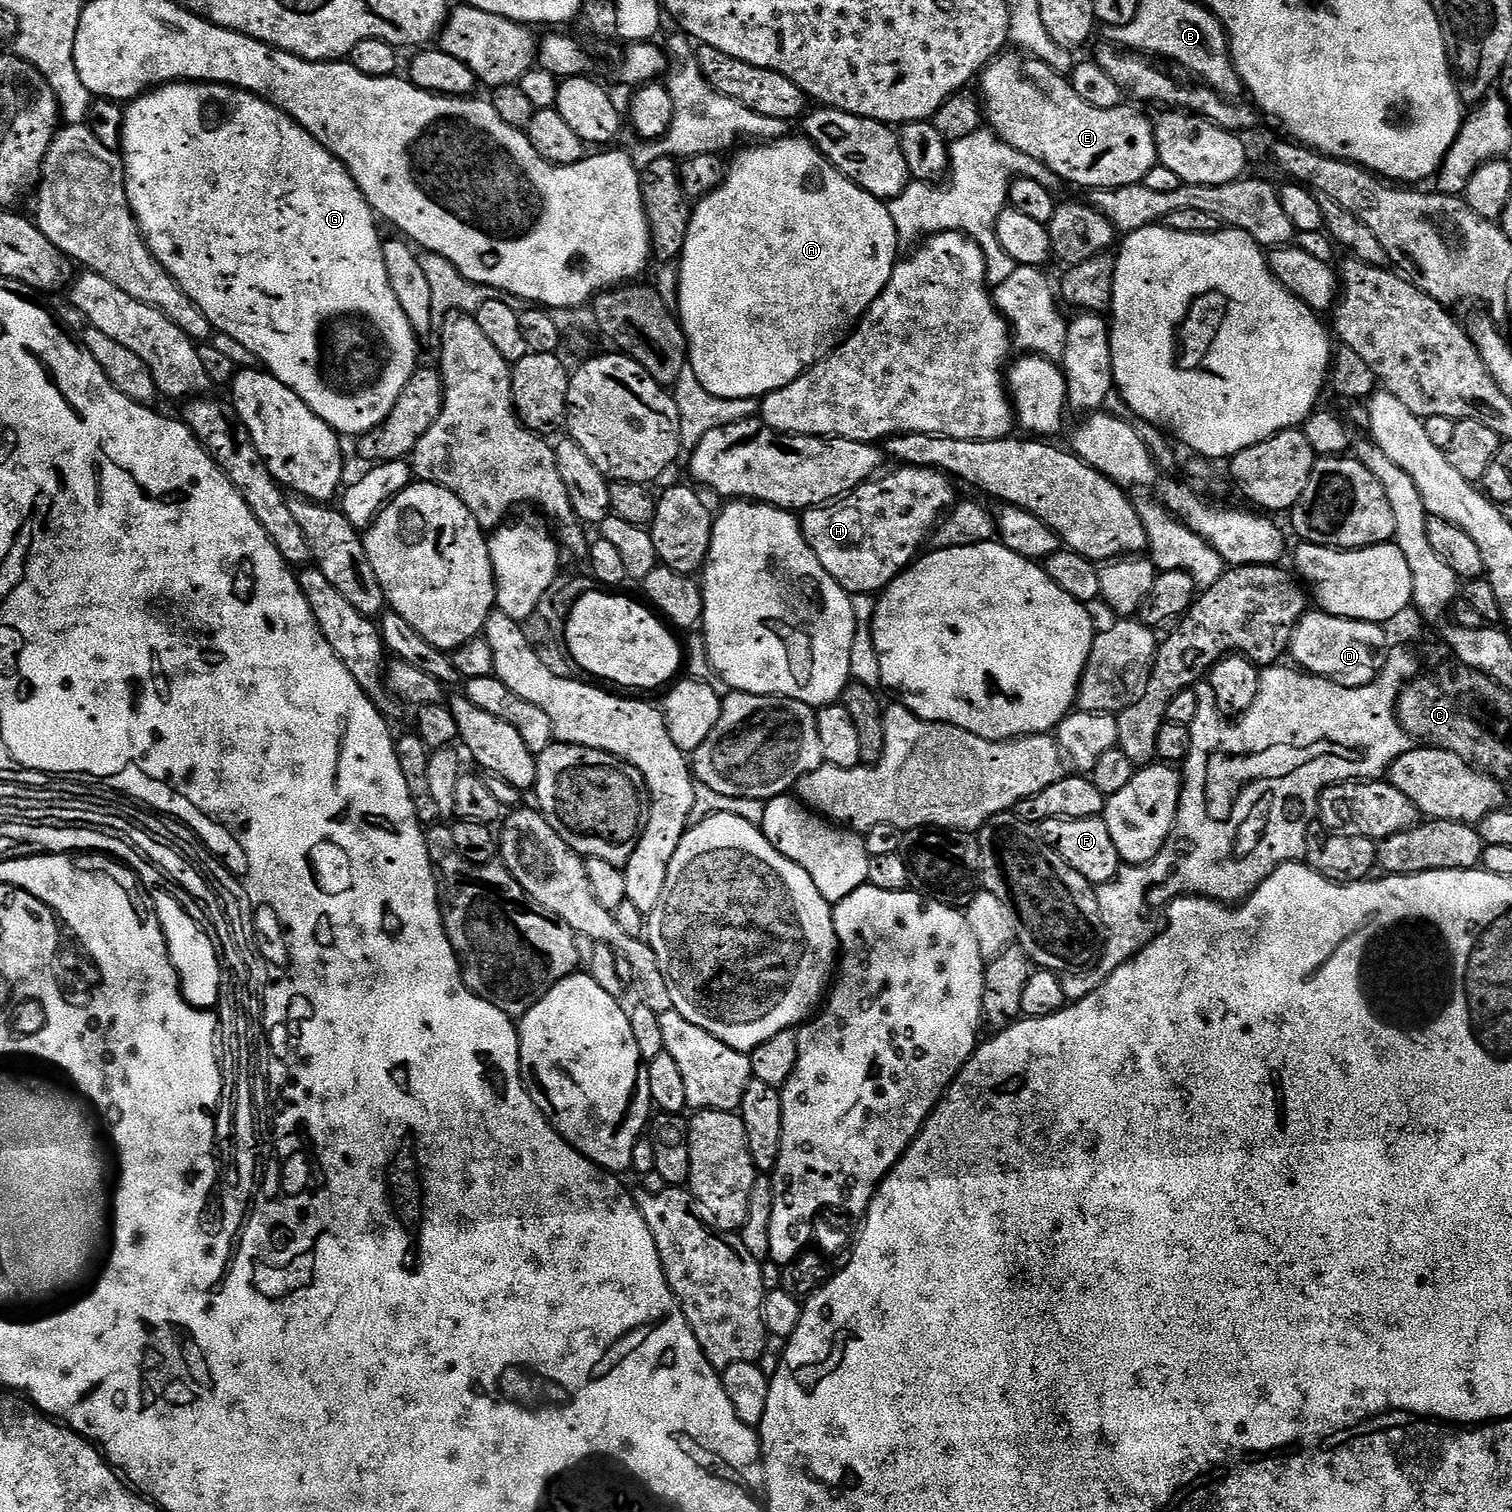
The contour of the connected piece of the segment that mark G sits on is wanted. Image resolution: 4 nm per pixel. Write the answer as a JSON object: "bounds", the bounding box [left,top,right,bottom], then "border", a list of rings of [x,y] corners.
{"bounds":[120,84,418,438],"border":[[[162,84],[136,97],[124,108],[124,133],[120,146],[126,194],[148,249],[180,283],[192,302],[200,307],[202,314],[206,314],[213,329],[234,338],[234,342],[242,342],[242,346],[246,346],[246,350],[250,350],[250,354],[254,354],[257,361],[274,378],[278,378],[278,382],[290,386],[290,390],[294,390],[294,394],[298,394],[298,398],[302,398],[302,402],[306,402],[306,406],[310,406],[310,410],[314,410],[314,414],[318,414],[318,418],[322,418],[322,422],[329,424],[341,437],[359,438],[377,428],[390,410],[394,410],[402,390],[406,390],[406,382],[410,382],[416,372],[418,337],[410,322],[406,322],[406,314],[402,314],[402,306],[398,306],[394,290],[390,290],[390,278],[386,278],[384,240],[376,229],[378,217],[343,162],[268,100],[241,88],[231,88],[228,84]]]}

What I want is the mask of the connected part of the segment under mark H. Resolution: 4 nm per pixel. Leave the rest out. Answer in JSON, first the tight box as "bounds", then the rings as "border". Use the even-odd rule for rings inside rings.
{"bounds":[799,466,958,594],"border":[[[896,466],[893,472],[886,472],[858,485],[855,492],[835,502],[803,509],[799,517],[808,544],[814,554],[818,554],[818,562],[826,566],[826,574],[833,576],[849,594],[883,592],[898,573],[921,555],[924,539],[935,533],[940,521],[958,500],[953,477],[937,468]]]}

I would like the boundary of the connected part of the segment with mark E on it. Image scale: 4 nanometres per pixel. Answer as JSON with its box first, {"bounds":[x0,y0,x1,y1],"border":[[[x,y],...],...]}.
{"bounds":[978,50,1157,190],"border":[[[1008,50],[996,57],[978,77],[979,95],[982,97],[982,103],[986,113],[987,123],[990,125],[991,131],[995,132],[1000,139],[1005,140],[1010,146],[1014,146],[1014,150],[1018,150],[1022,154],[1026,154],[1030,158],[1034,158],[1038,162],[1045,164],[1054,175],[1060,177],[1065,185],[1077,184],[1080,188],[1088,188],[1087,190],[1095,190],[1098,188],[1121,188],[1122,186],[1130,186],[1131,184],[1141,183],[1146,174],[1150,174],[1152,168],[1157,167],[1156,158],[1156,135],[1152,129],[1153,121],[1147,120],[1140,112],[1135,112],[1132,108],[1121,106],[1111,108],[1110,110],[1098,110],[1098,106],[1090,106],[1090,102],[1082,102],[1082,98],[1078,98],[1078,94],[1074,94],[1074,86],[1071,79],[1067,75],[1055,72],[1050,66],[1046,66],[1046,62],[1034,60],[1031,56],[1019,51]]]}

